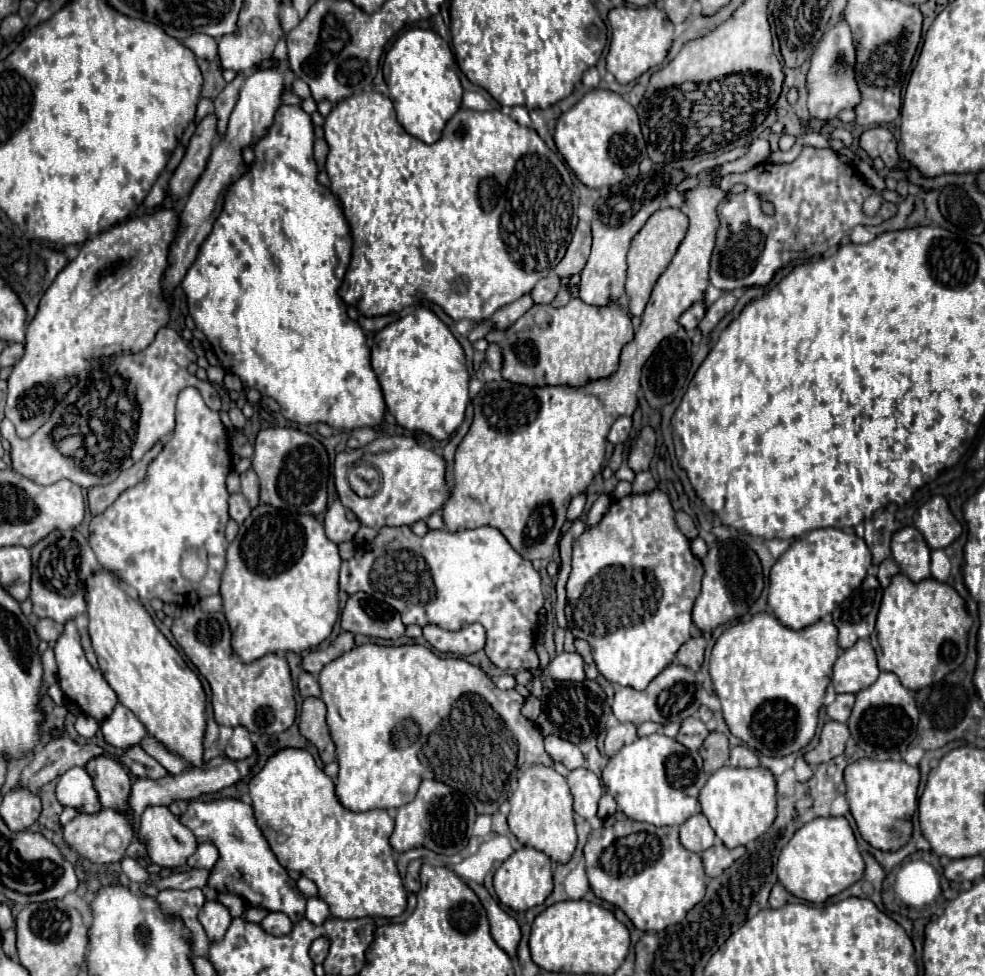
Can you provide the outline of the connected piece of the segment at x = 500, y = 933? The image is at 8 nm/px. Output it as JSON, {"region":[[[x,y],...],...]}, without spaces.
{"region":[[[469,882],[469,886],[471,886],[471,890],[479,896],[483,908],[487,910],[493,940],[495,940],[513,960],[517,960],[517,944],[519,944],[519,940],[521,940],[519,924],[517,924],[515,918],[511,918],[505,910],[501,910],[501,906],[491,898],[491,894],[485,890],[485,886],[479,886],[479,884],[475,884],[475,882]]]}

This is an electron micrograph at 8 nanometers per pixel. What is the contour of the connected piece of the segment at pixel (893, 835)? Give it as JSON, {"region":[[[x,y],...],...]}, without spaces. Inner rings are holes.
{"region":[[[861,758],[845,768],[845,786],[845,796],[863,840],[885,852],[903,848],[911,838],[911,818],[917,810],[919,768],[909,766],[903,760],[881,762],[873,758]]]}

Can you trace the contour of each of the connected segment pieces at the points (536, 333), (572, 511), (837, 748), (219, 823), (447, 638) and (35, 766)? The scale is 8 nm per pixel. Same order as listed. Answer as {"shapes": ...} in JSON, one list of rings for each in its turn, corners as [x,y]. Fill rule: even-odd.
{"shapes":[[[[571,296],[565,306],[549,306],[549,304],[535,304],[527,314],[515,320],[507,330],[493,330],[487,340],[495,342],[503,354],[503,378],[509,382],[519,382],[527,386],[583,386],[589,380],[603,378],[615,372],[619,362],[621,348],[633,338],[633,324],[631,318],[623,312],[617,302],[609,302],[607,306],[589,306],[581,298]]],[[[580,494],[571,500],[568,510],[567,510],[567,519],[569,521],[574,521],[581,517],[585,504],[586,504],[586,494]],[[583,499],[583,500],[579,500]]],[[[829,720],[829,722],[825,722],[825,726],[823,726],[823,730],[819,734],[819,744],[813,750],[805,752],[805,760],[809,764],[831,762],[833,758],[843,754],[847,740],[849,740],[847,724]]],[[[225,798],[213,802],[191,802],[187,812],[179,818],[187,826],[197,842],[215,842],[219,848],[219,862],[211,870],[209,886],[215,890],[231,890],[237,896],[243,896],[255,908],[267,908],[271,912],[283,912],[297,924],[305,916],[307,898],[299,892],[295,880],[287,870],[277,862],[271,852],[263,832],[259,830],[253,808],[241,800]]],[[[435,624],[423,626],[425,640],[441,652],[455,652],[455,654],[473,654],[483,650],[485,646],[485,628],[481,624],[467,624],[463,630],[449,632]]],[[[67,736],[55,738],[33,754],[33,760],[21,772],[17,786],[27,788],[29,792],[37,792],[41,786],[65,774],[69,768],[85,766],[91,758],[99,754],[105,754],[105,752],[95,744],[79,746]]]]}

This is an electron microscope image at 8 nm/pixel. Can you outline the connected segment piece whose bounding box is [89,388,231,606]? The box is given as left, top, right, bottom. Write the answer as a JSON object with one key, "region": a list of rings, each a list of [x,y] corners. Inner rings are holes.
{"region":[[[185,388],[177,400],[177,426],[173,434],[163,442],[163,450],[147,466],[147,474],[141,482],[127,488],[103,514],[95,516],[89,524],[89,546],[93,548],[103,570],[113,574],[119,584],[137,590],[141,602],[159,598],[163,602],[175,602],[179,606],[195,604],[199,598],[219,592],[221,574],[225,568],[225,526],[229,522],[225,478],[231,470],[229,434],[219,418],[219,412],[211,410],[197,388]],[[187,550],[205,550],[207,564],[203,582],[191,582],[183,578],[181,556]]]}

